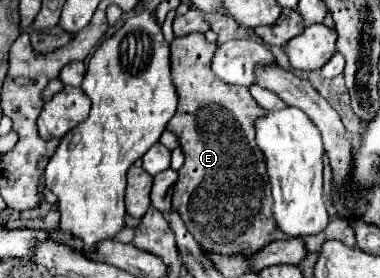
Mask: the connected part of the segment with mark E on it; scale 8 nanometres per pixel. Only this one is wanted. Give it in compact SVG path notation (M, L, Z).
M190 34L184 38L174 38L172 52L172 82L178 94L178 110L168 122L168 130L178 136L180 148L186 156L184 166L178 170L180 178L174 184L172 206L184 220L188 232L204 250L216 254L246 254L250 256L270 240L284 240L286 234L276 230L272 216L272 192L270 180L266 174L264 154L254 142L254 120L264 114L264 108L256 104L246 86L234 86L218 80L210 70L210 58L216 50L216 44L206 42L204 34Z

